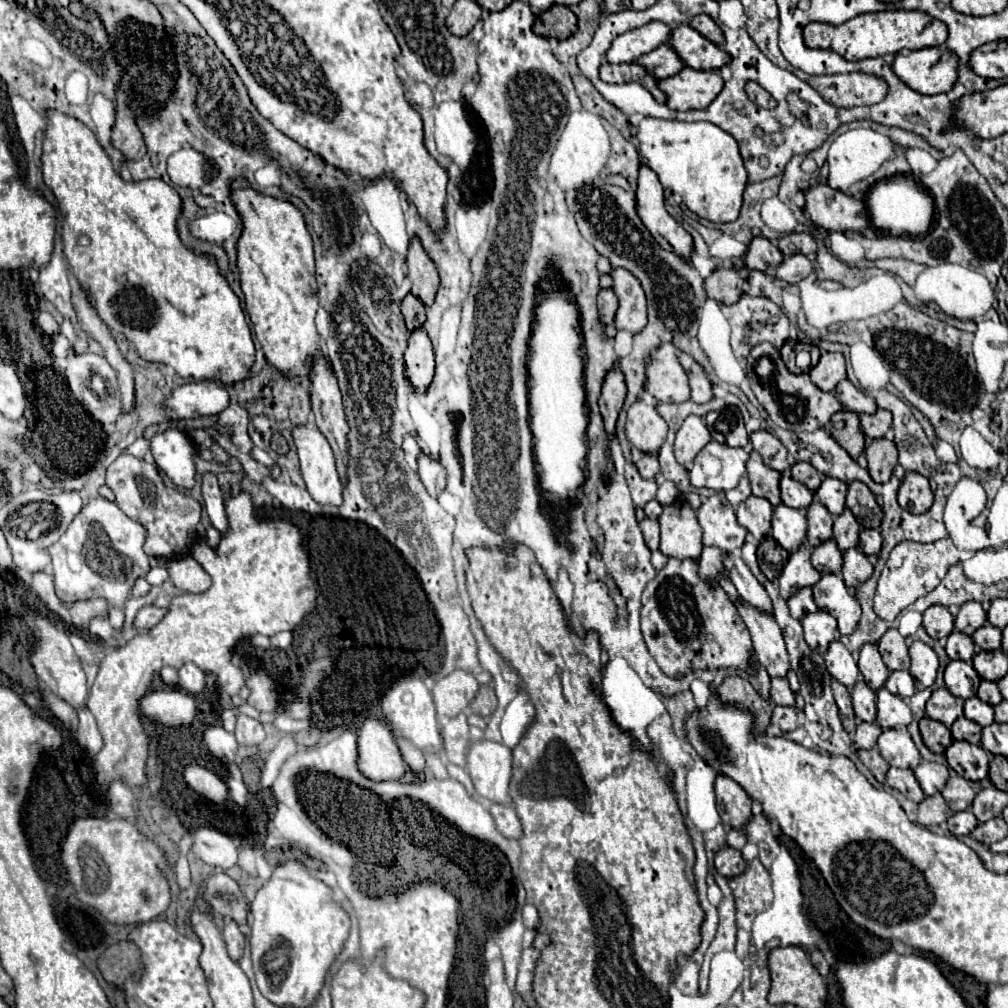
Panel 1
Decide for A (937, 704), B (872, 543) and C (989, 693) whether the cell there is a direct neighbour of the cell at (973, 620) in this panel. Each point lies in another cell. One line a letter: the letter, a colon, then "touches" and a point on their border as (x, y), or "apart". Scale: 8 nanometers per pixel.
A: apart
B: apart
C: apart

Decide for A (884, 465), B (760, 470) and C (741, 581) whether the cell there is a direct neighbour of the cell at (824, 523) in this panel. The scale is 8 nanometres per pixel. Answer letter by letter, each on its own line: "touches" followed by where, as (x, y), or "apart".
A: apart
B: apart
C: apart

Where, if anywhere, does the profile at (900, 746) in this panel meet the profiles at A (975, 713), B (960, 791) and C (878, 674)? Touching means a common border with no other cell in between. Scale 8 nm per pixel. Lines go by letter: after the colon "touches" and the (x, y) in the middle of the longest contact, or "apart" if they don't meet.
A: apart
B: apart
C: apart

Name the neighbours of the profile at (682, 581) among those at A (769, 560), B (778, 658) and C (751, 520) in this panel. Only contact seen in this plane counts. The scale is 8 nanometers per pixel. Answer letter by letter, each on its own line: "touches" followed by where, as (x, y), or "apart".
A: apart
B: touches (745, 625)
C: apart

